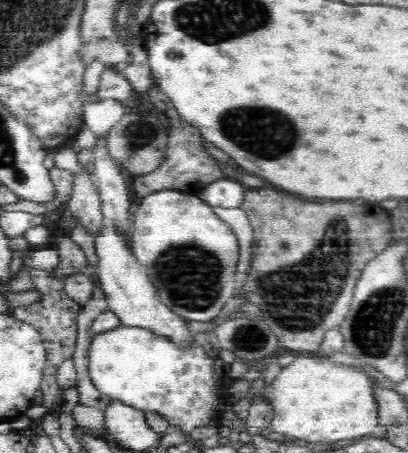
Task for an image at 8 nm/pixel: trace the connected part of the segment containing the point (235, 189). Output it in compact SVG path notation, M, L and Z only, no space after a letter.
M224 175L202 185L198 197L213 208L240 207L246 189L240 185L242 177Z

